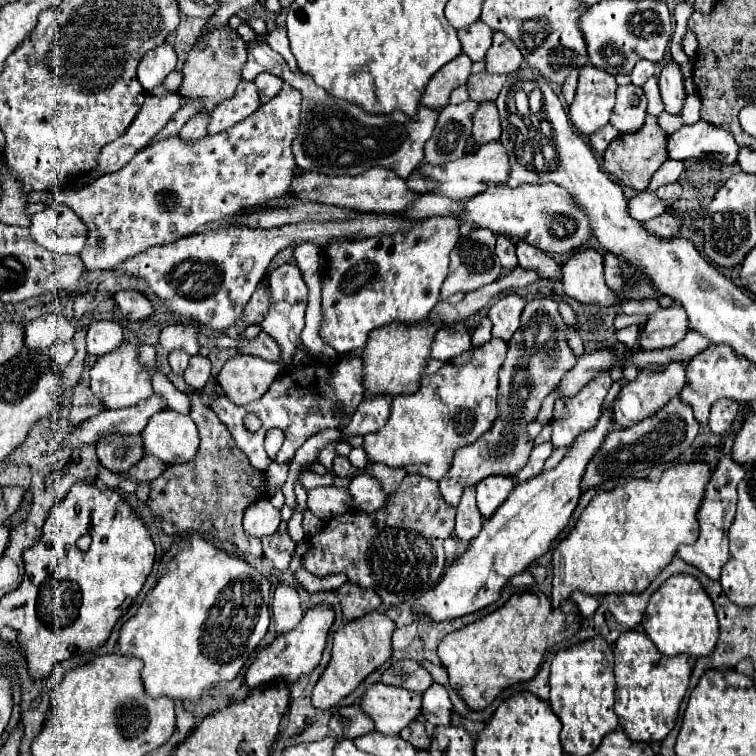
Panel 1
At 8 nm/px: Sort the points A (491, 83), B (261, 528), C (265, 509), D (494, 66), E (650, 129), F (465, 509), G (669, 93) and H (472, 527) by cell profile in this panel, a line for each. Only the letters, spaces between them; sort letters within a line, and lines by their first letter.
A
B C
D
E
F H
G

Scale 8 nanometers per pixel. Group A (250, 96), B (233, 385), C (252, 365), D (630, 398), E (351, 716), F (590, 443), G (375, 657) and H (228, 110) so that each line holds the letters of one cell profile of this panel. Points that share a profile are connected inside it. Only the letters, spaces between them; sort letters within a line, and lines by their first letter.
A H
B C
D
E
F
G

